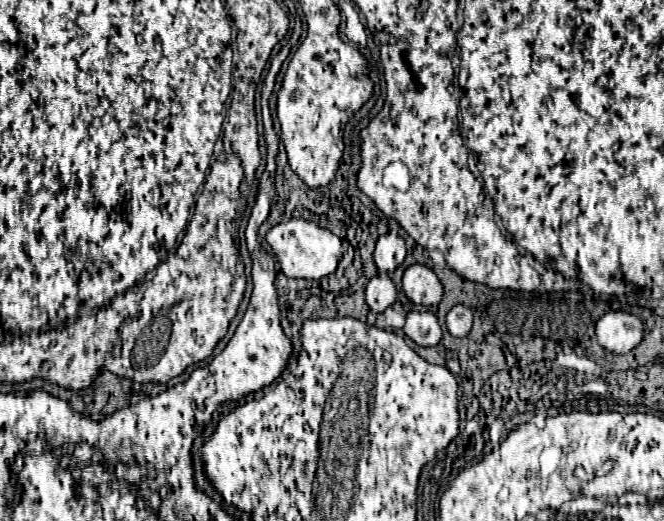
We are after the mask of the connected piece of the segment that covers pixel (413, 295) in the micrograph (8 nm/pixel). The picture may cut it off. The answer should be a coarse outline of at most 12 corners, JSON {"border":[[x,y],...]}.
{"border":[[413,264],[403,292],[417,306],[441,302],[443,284],[431,268]]}

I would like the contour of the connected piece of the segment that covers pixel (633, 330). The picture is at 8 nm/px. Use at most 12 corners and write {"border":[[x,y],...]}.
{"border":[[607,312],[595,336],[605,350],[627,354],[643,340],[643,322]]}

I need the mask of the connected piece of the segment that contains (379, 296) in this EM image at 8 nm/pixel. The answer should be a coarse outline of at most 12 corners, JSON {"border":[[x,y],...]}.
{"border":[[375,276],[365,288],[365,302],[379,314],[397,298],[391,278]]}

